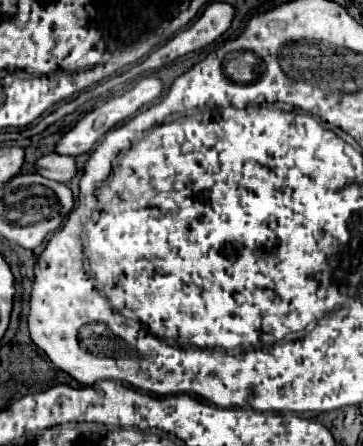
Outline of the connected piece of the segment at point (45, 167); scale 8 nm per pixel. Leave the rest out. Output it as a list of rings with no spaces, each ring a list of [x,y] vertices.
[[[46,154],[36,162],[36,172],[42,174],[44,178],[56,180],[56,182],[70,182],[78,168],[76,168],[76,158],[74,156],[62,156],[62,154]]]

